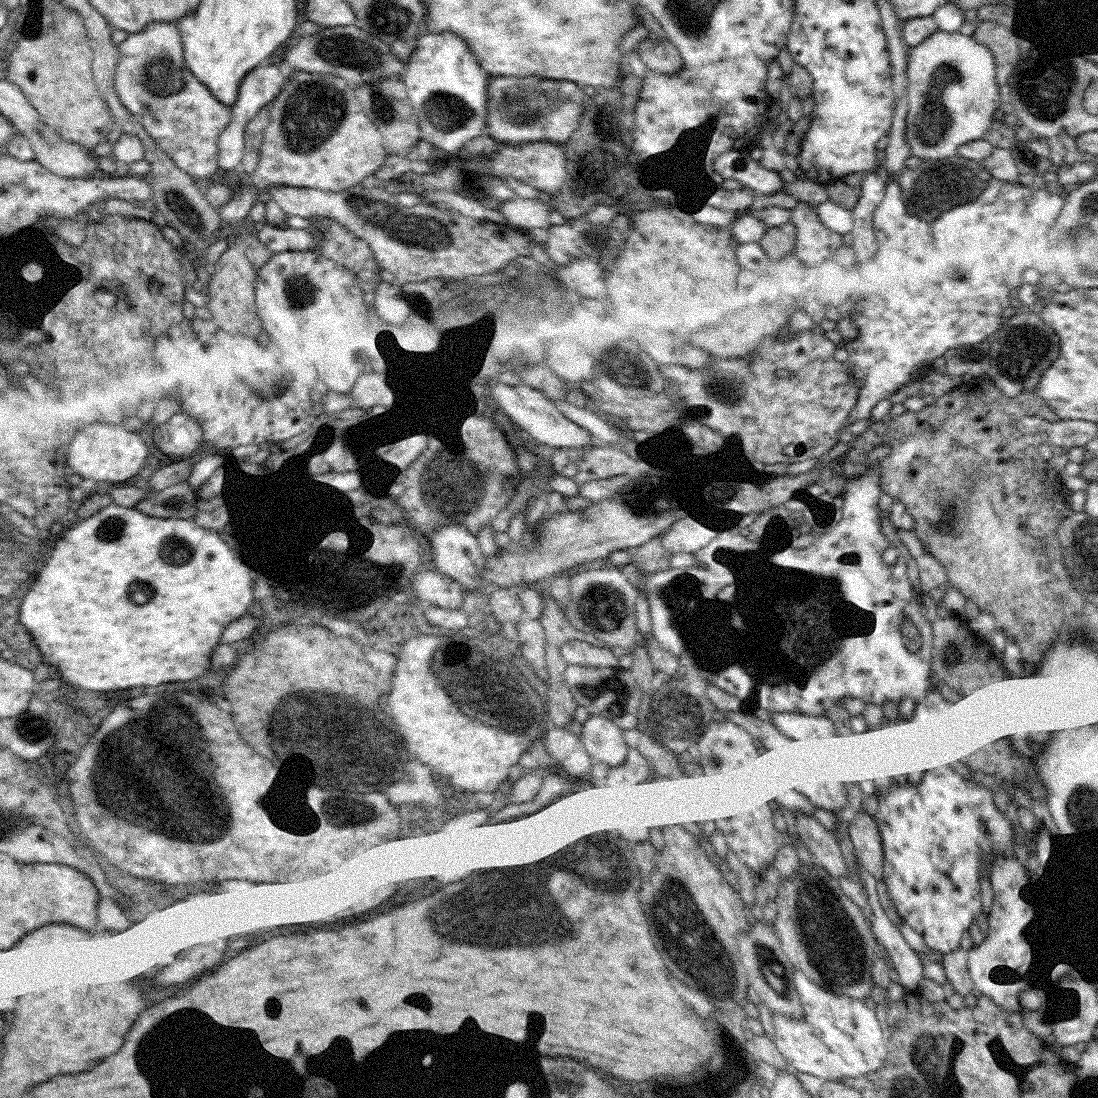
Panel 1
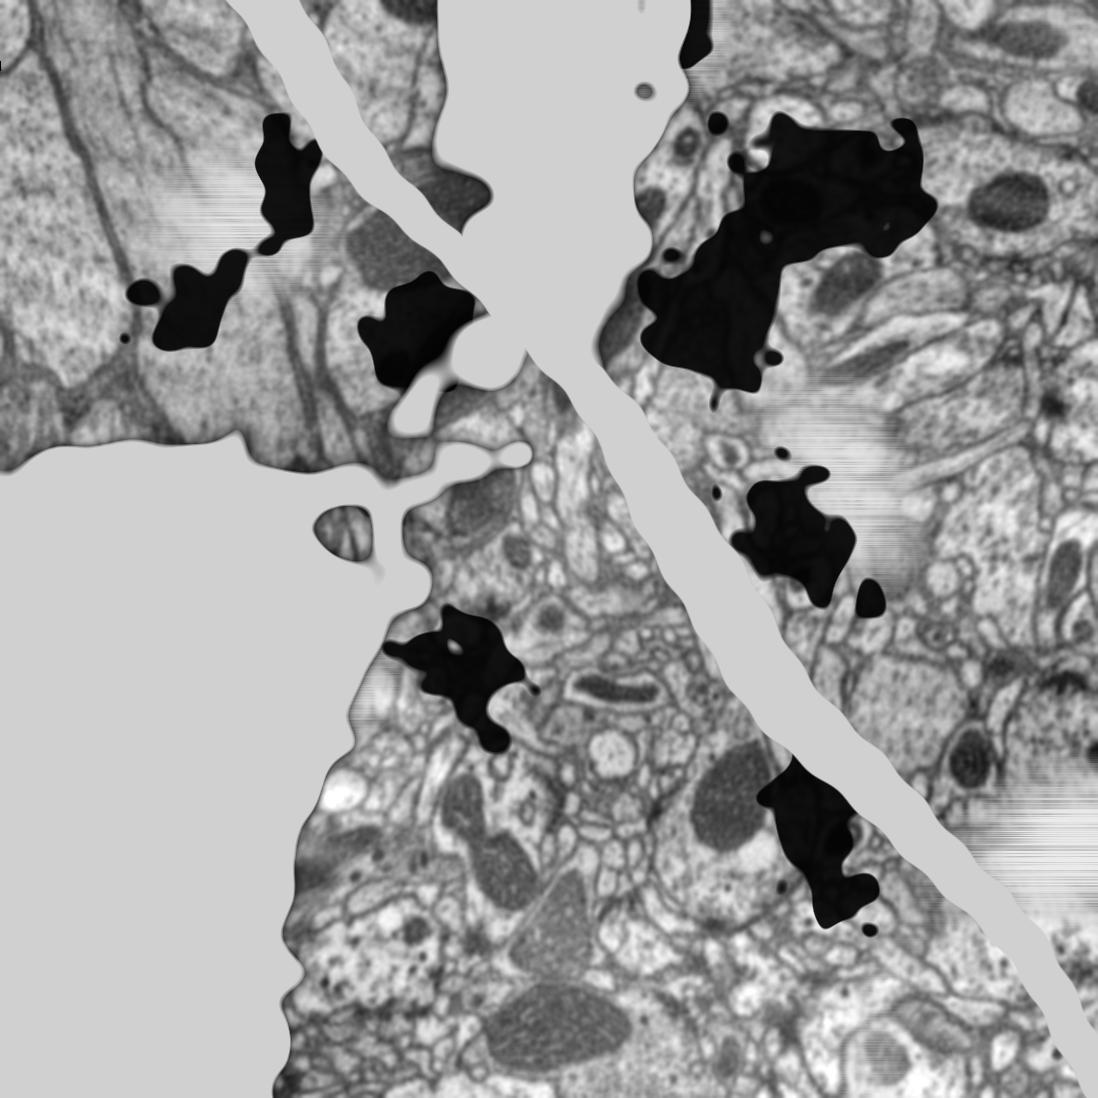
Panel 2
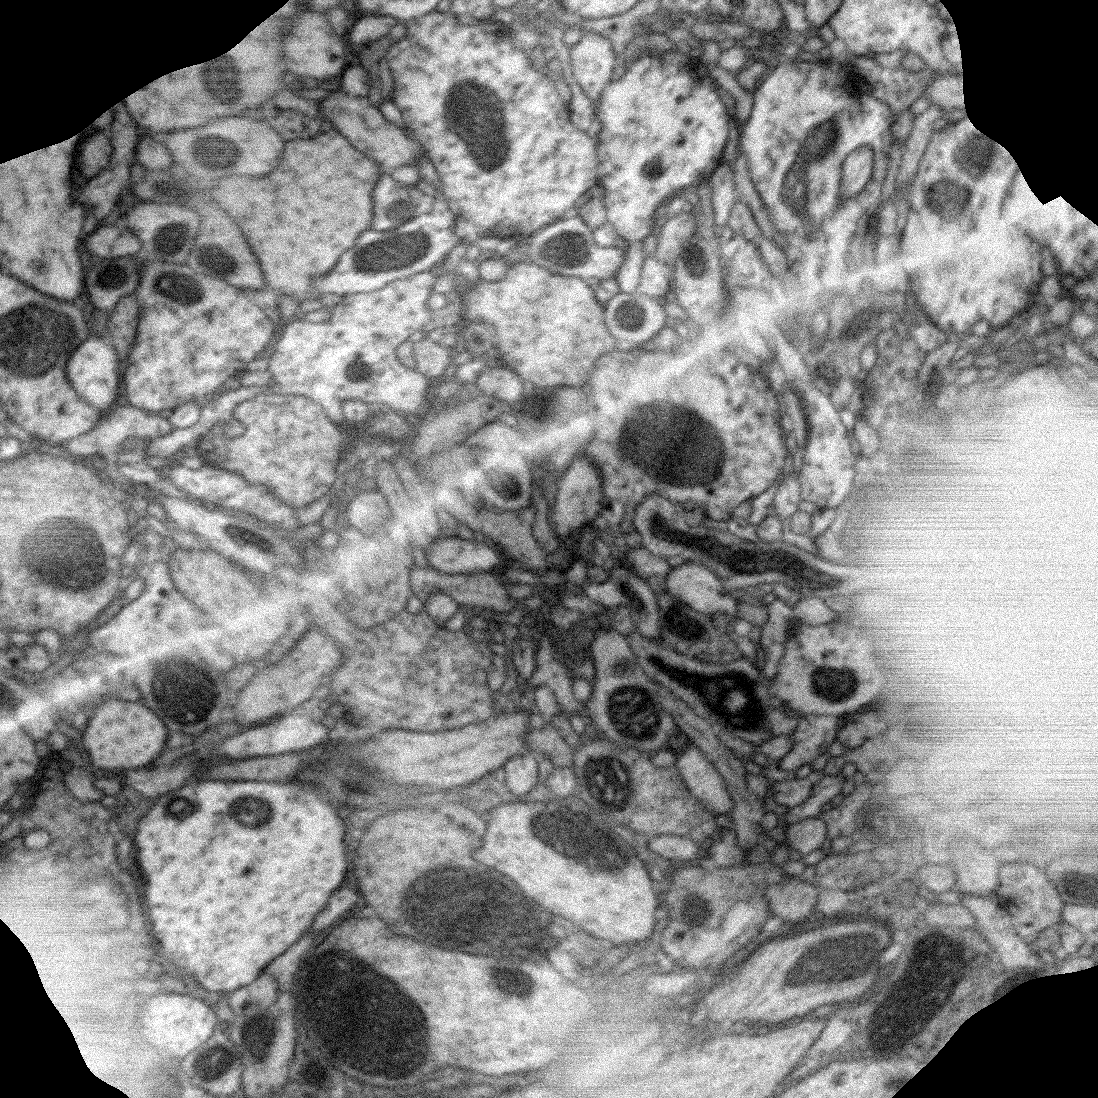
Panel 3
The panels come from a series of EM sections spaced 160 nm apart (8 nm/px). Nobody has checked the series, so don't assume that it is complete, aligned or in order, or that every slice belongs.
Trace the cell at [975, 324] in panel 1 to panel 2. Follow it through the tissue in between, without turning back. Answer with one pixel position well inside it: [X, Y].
[824, 1016]

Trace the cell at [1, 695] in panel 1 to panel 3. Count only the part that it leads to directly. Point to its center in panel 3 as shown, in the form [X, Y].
[176, 1026]

